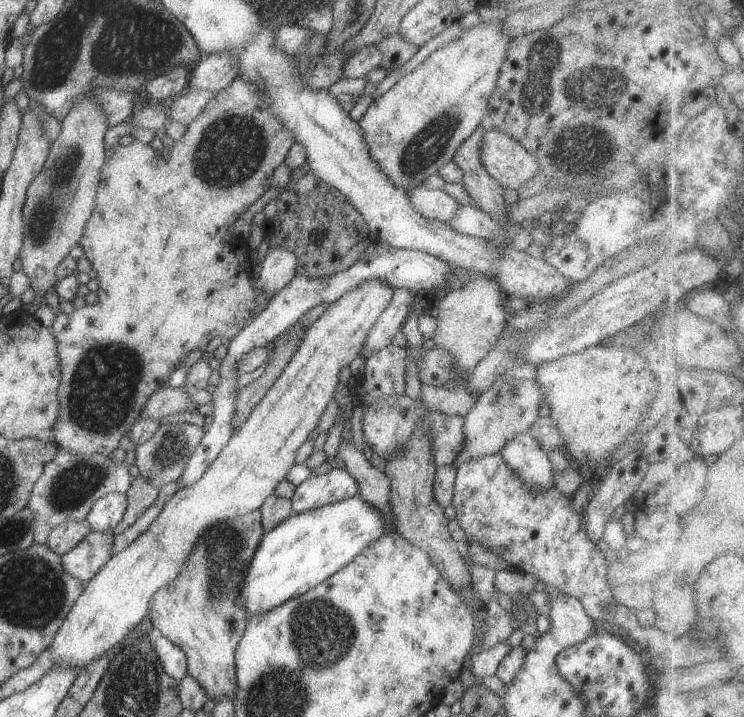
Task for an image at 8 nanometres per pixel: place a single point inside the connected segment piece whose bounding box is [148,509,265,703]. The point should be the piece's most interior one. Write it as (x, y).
(201, 612)

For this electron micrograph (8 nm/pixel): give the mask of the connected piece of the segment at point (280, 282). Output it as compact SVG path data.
M280 245L270 247L260 262L262 290L272 298L298 274L297 261L297 256L290 249Z

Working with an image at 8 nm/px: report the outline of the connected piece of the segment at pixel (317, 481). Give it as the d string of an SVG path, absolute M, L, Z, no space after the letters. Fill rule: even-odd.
M332 469L328 474L312 474L307 480L295 487L291 496L294 513L300 514L317 508L336 504L350 497L356 497L358 485L346 469Z

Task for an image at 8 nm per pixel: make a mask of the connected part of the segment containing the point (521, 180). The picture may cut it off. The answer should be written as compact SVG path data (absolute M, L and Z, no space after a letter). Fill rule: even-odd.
M486 125L481 149L486 170L505 189L518 192L524 183L534 179L539 169L536 156L498 128Z

